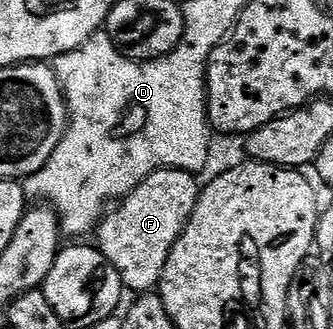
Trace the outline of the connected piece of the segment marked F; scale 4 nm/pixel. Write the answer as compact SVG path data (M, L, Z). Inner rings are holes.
M157 169L98 222L96 247L120 275L127 290L135 289L135 294L142 295L161 281L164 263L168 263L168 255L196 207L199 192L195 174L182 169Z

